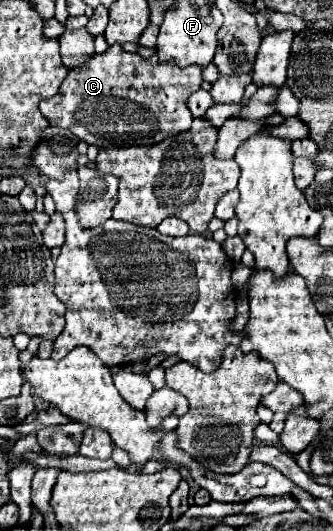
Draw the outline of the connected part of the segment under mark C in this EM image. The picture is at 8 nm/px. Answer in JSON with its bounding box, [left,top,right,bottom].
[40,44,200,146]

